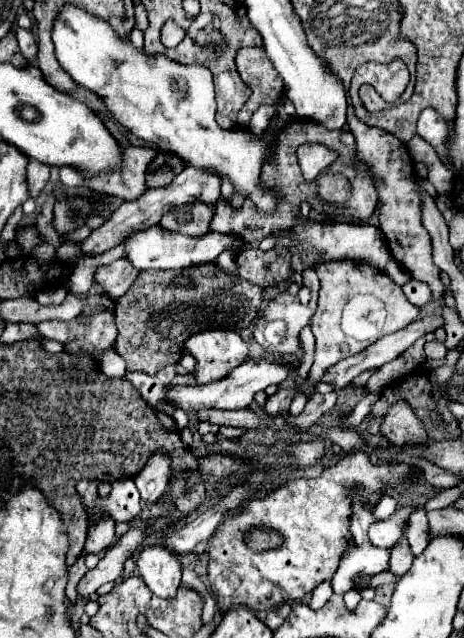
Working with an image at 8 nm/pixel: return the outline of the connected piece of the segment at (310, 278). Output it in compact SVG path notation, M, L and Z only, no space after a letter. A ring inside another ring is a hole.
M305 268L303 274L307 276L307 288L311 290L311 300L307 304L301 304L299 296L279 294L275 300L269 302L269 308L265 310L263 318L257 324L259 334L267 332L265 342L267 342L269 352L297 354L297 356L303 354L301 342L299 342L299 330L303 326L307 326L311 316L315 314L315 310L317 310L317 292L319 292L319 280L317 280L315 270ZM271 324L275 324L275 328L271 328ZM271 330L281 330L281 336L273 334Z

